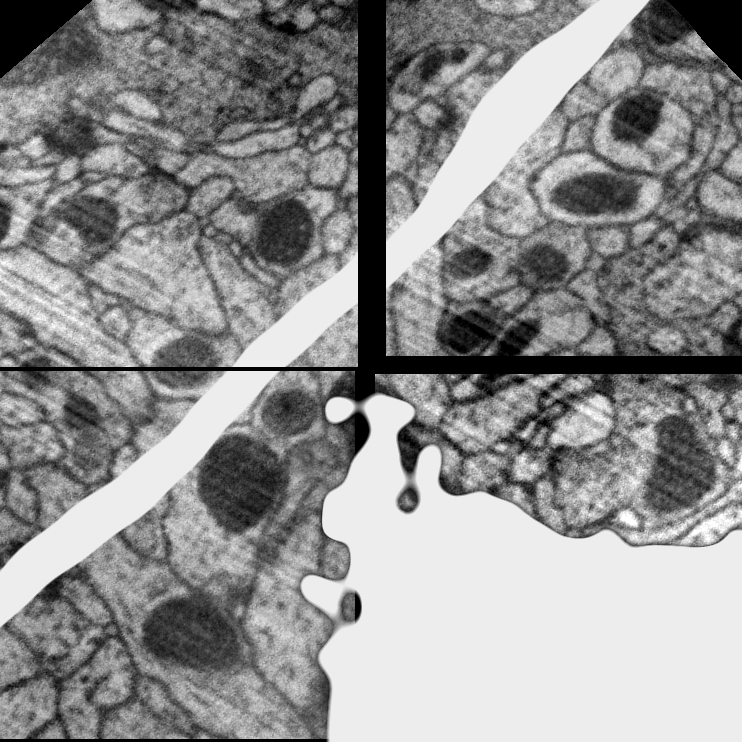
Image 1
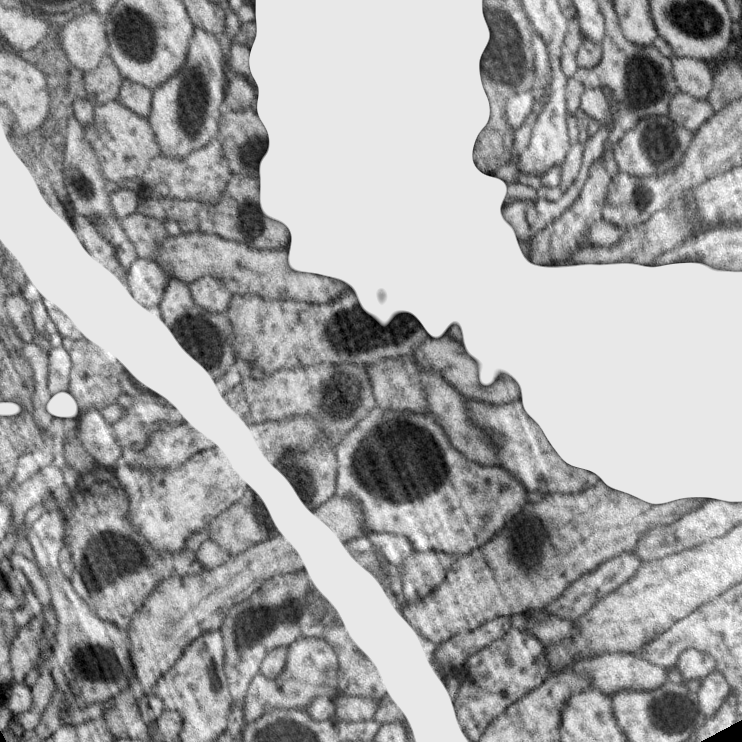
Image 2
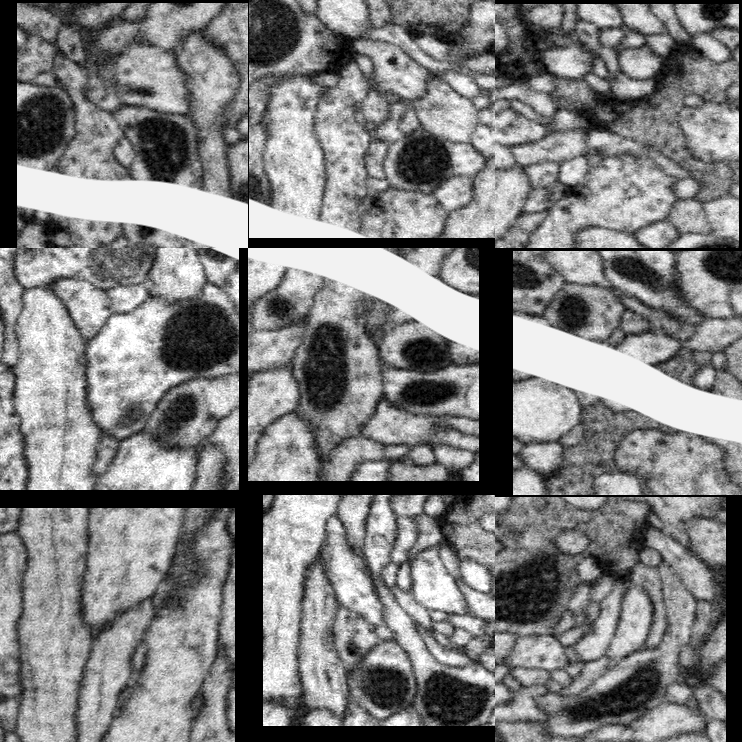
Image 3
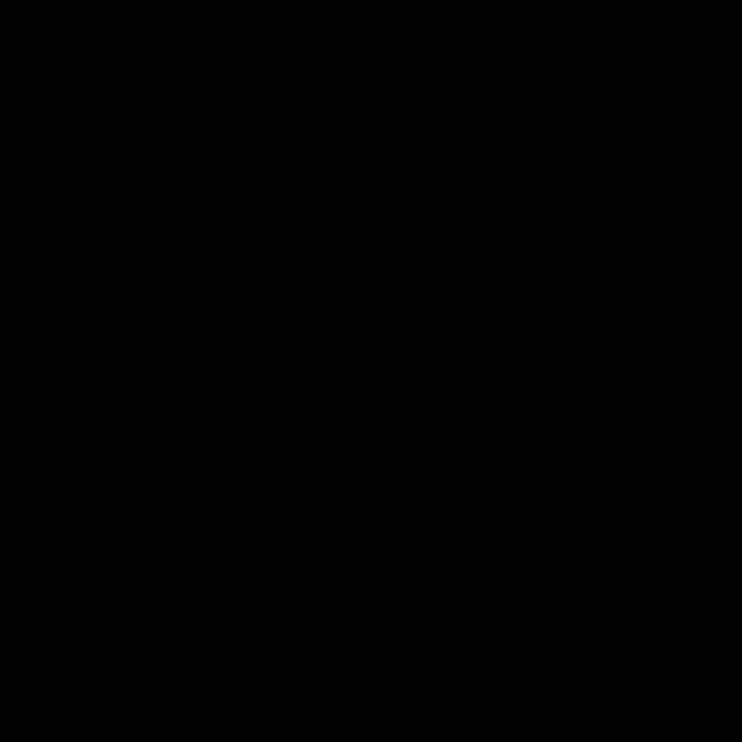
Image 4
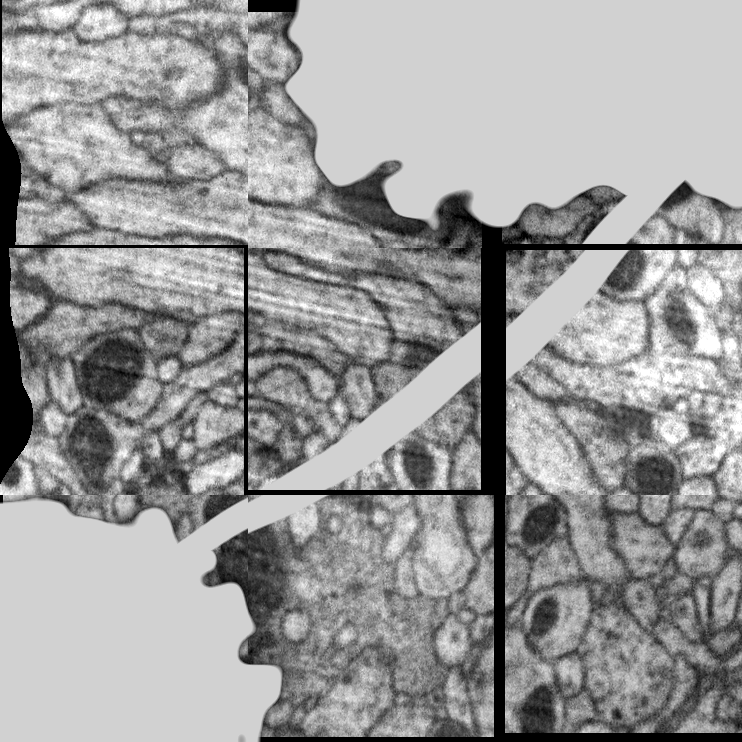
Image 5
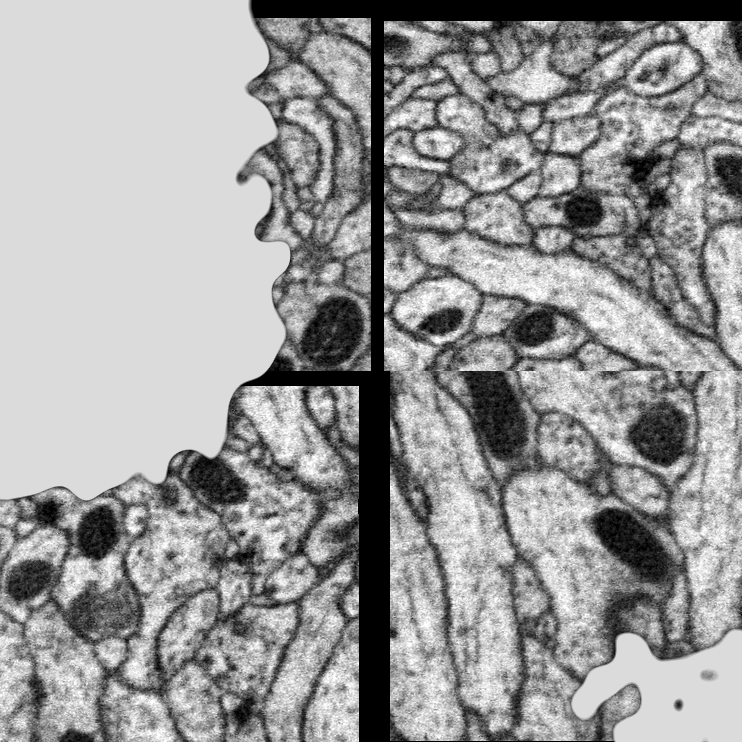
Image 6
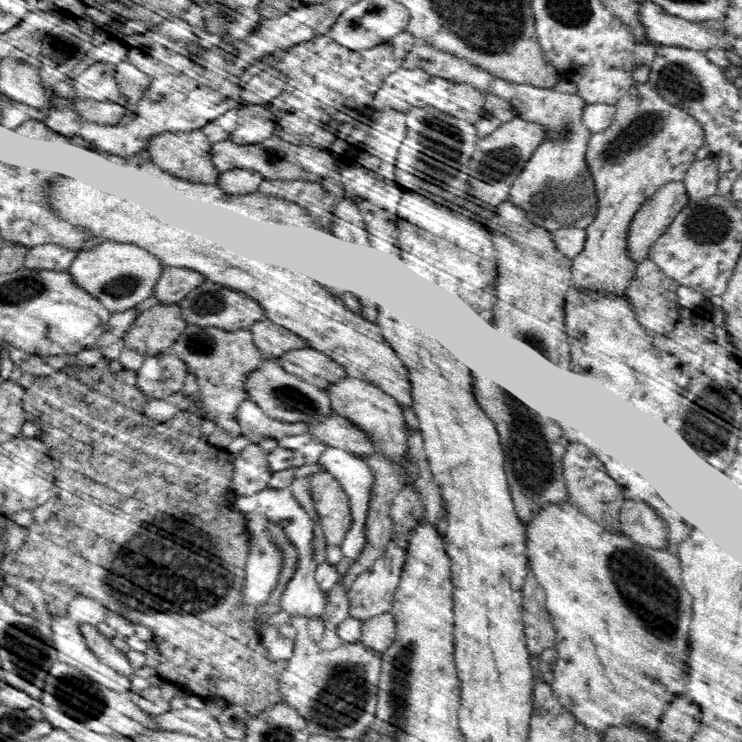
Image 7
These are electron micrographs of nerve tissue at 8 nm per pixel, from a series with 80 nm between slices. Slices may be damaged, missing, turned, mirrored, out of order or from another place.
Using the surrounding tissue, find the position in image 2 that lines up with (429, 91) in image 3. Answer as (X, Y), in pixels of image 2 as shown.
(82, 396)

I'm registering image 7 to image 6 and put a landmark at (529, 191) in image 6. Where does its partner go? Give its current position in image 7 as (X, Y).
(223, 136)

